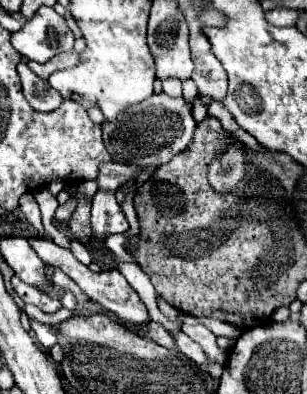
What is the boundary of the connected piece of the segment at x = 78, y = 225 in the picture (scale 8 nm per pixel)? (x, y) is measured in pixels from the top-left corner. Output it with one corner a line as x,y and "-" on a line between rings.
78,200
78,208
72,214
72,218
68,220
68,226
72,230
72,236
88,242
92,238
90,234
90,200

